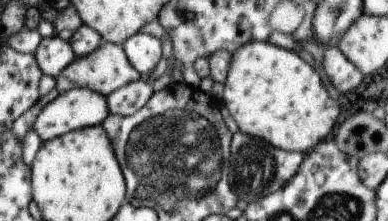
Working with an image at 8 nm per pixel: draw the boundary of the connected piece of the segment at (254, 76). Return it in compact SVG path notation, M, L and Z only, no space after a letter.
M250 40L230 54L230 64L222 83L221 101L238 126L238 131L252 138L261 139L282 151L307 154L314 146L330 137L340 114L337 100L326 93L318 74L296 54L266 42Z

